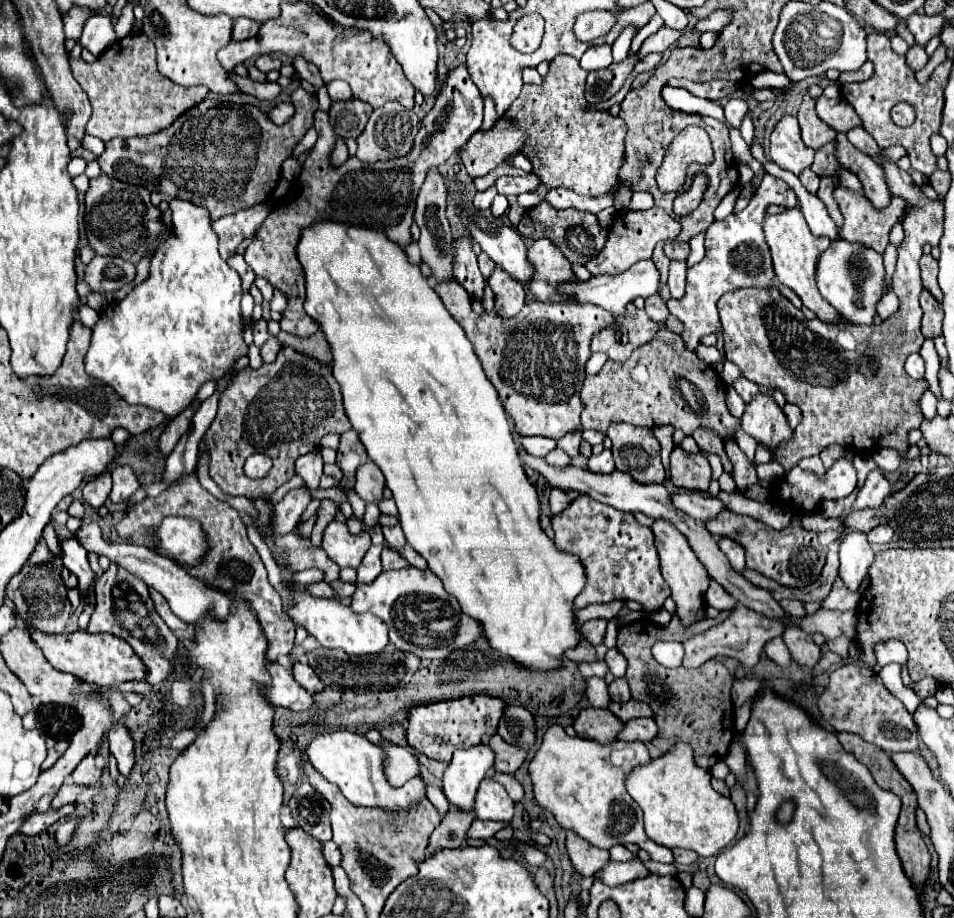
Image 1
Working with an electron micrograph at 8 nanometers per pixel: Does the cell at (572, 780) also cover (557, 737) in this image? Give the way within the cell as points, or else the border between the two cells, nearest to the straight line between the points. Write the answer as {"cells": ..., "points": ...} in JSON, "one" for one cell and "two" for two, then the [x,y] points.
{"cells":"one","points":[[564,759]]}

